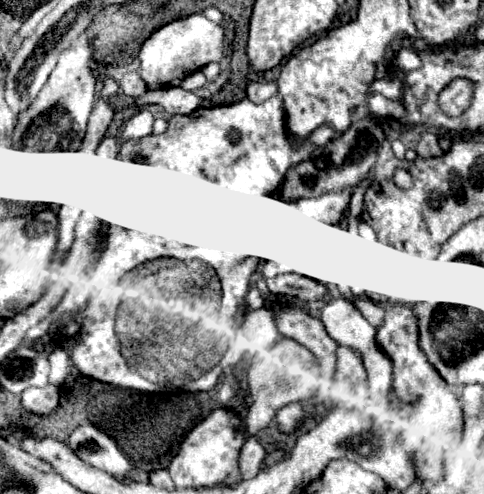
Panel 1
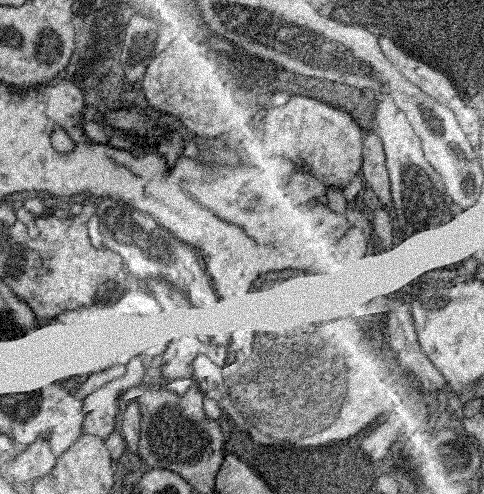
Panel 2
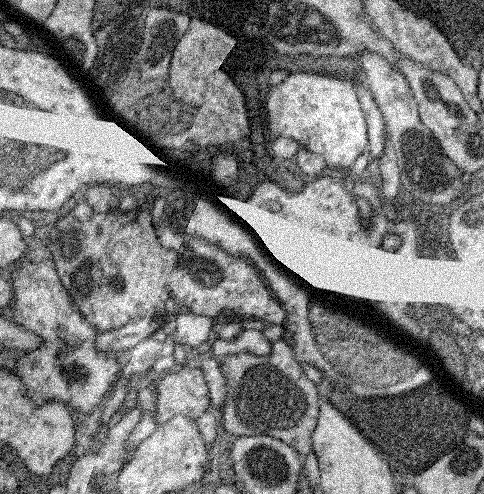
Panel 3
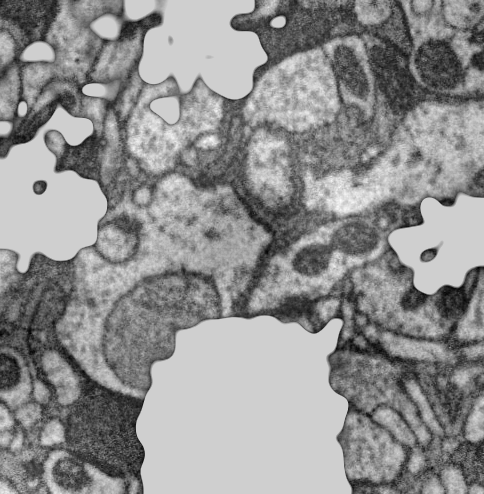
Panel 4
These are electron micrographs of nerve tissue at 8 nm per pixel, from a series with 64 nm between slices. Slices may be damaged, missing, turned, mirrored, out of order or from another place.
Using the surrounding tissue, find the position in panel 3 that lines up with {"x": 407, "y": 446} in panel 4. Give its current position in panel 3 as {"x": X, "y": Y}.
{"x": 117, "y": 469}

